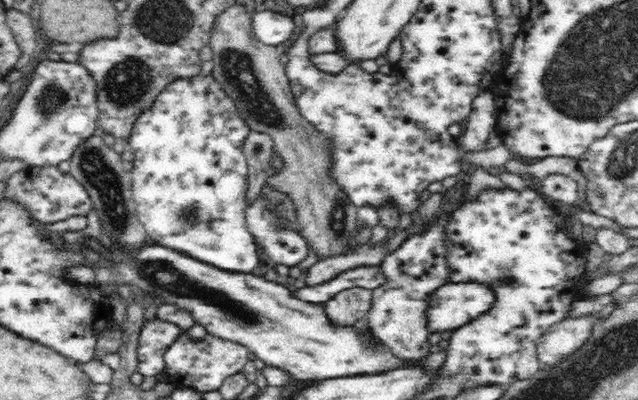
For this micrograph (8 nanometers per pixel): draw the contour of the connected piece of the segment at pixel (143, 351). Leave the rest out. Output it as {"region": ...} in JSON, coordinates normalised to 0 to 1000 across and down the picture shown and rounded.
{"region":[[[248,793],[232,798],[224,808],[219,823],[216,845],[215,893],[216,913],[213,913],[212,933],[223,940],[223,945],[241,945],[245,960],[257,955],[257,930],[260,910],[255,900],[260,870],[285,833],[285,820],[266,803],[257,803]]]}

